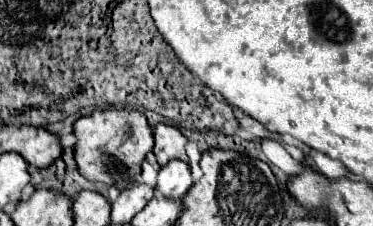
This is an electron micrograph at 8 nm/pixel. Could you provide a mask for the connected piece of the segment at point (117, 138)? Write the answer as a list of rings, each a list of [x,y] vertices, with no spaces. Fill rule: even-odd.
[[[96,109],[92,115],[76,121],[74,133],[78,137],[74,147],[78,171],[88,181],[118,185],[120,189],[126,189],[140,175],[140,165],[154,143],[154,133],[146,115],[134,109]]]

